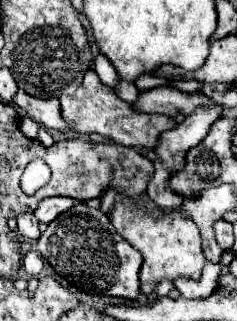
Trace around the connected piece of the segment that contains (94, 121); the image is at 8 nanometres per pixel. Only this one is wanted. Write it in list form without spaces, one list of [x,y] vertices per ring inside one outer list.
[[[90,69],[84,75],[82,85],[76,89],[74,95],[62,95],[62,115],[64,119],[72,125],[72,131],[76,133],[98,133],[110,137],[118,145],[128,145],[136,149],[156,149],[160,133],[174,129],[176,121],[166,115],[148,115],[148,113],[138,113],[132,109],[130,103],[122,101],[116,97],[112,87],[106,87],[94,69]]]

